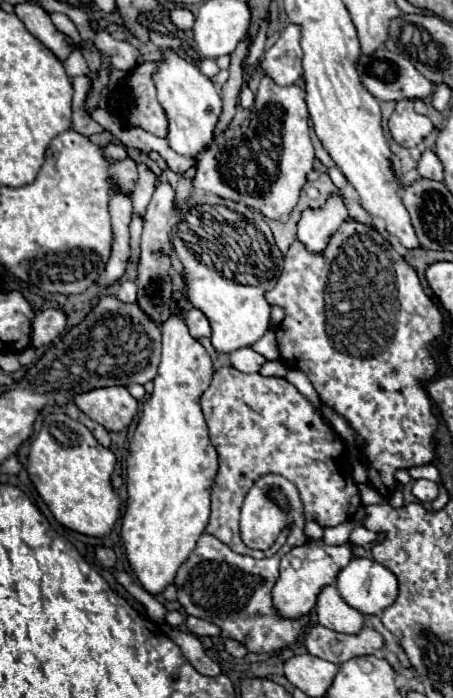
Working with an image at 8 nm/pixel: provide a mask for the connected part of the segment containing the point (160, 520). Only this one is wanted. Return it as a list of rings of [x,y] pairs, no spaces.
[[[181,297],[177,301],[177,309],[169,315],[169,319],[161,325],[163,331],[163,357],[159,363],[159,373],[155,377],[155,389],[149,401],[143,407],[143,415],[137,423],[137,429],[131,439],[129,459],[127,459],[127,507],[121,519],[121,537],[125,545],[127,559],[141,581],[143,589],[151,595],[161,593],[169,583],[173,583],[177,569],[195,549],[199,535],[205,531],[209,521],[209,497],[215,483],[215,475],[219,469],[217,451],[209,441],[207,425],[201,413],[199,399],[203,391],[211,383],[213,365],[205,347],[191,337],[187,323],[183,319],[183,307],[187,299]]]

